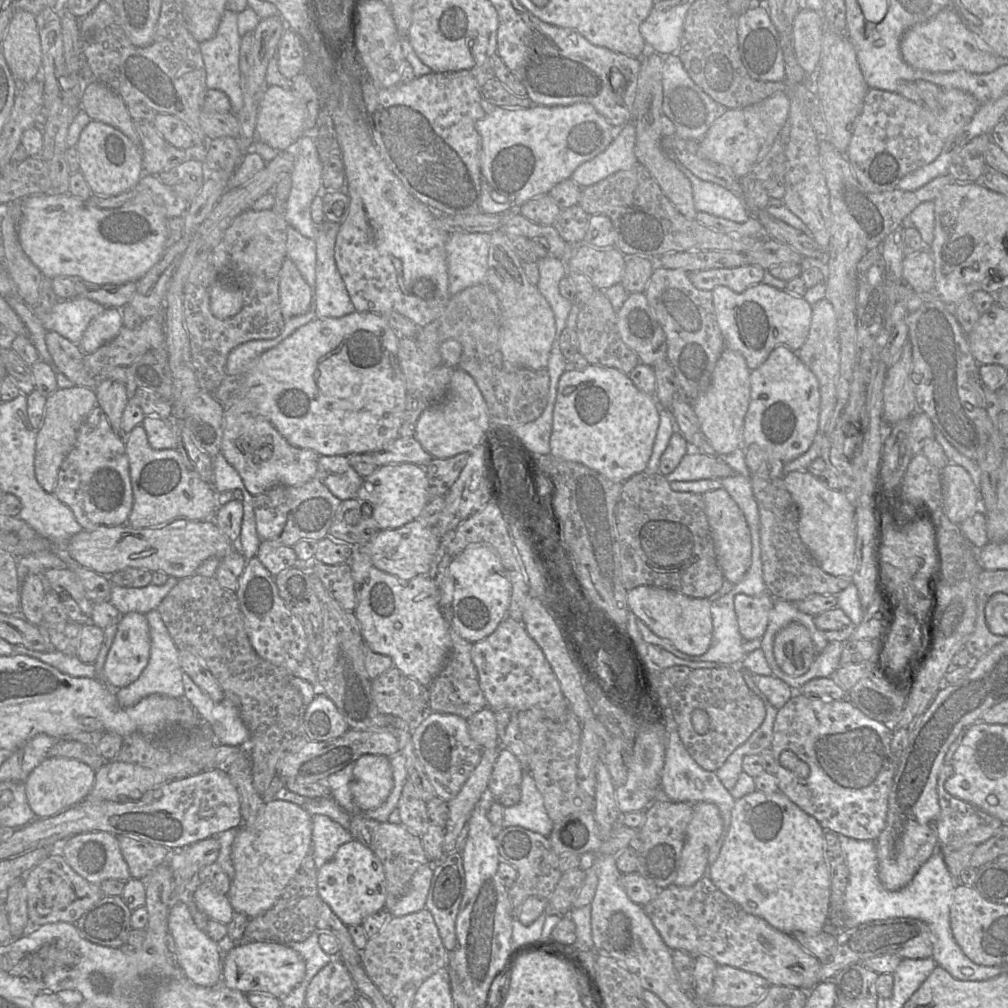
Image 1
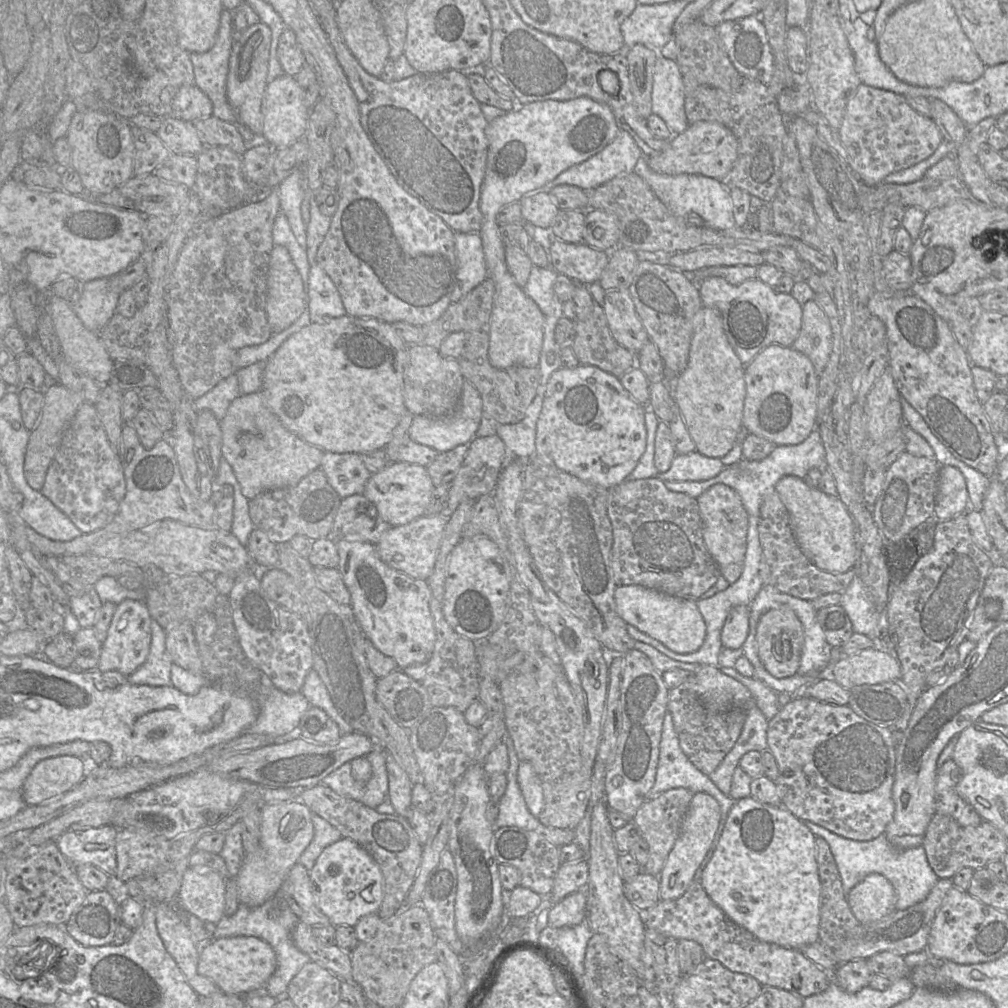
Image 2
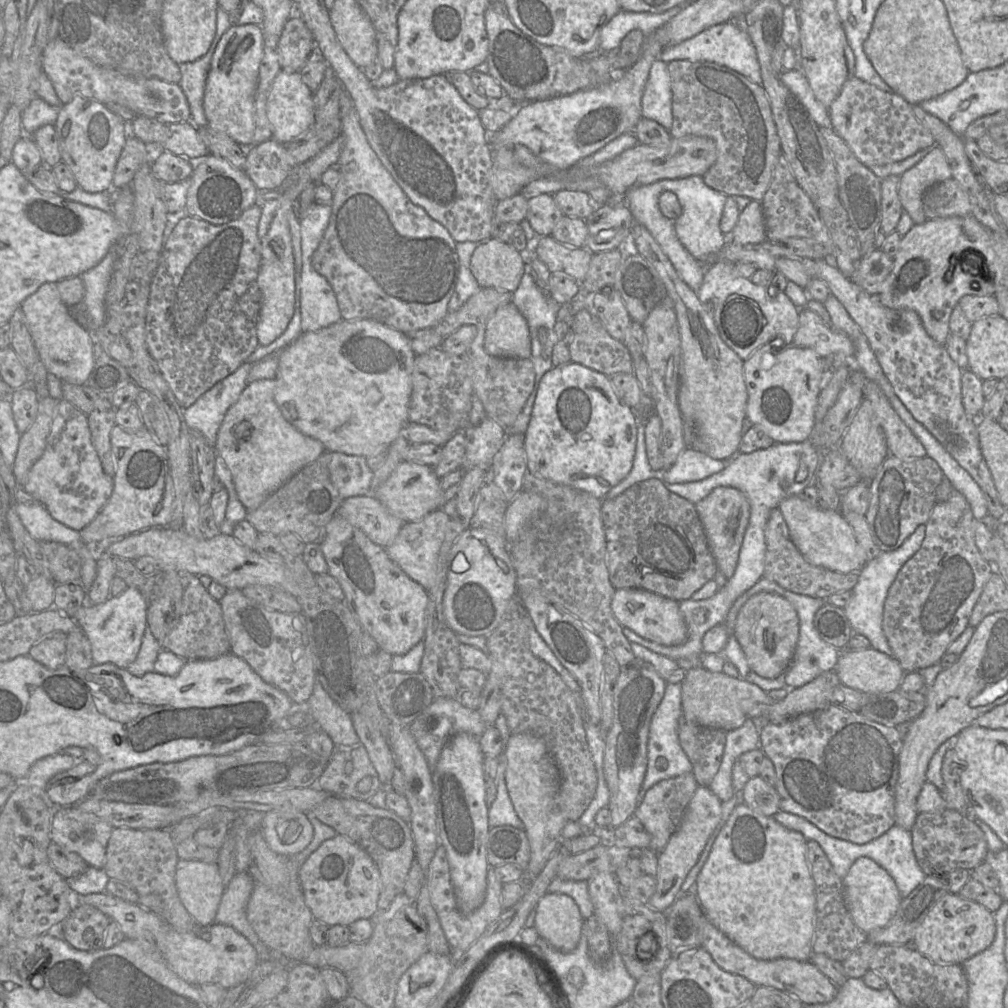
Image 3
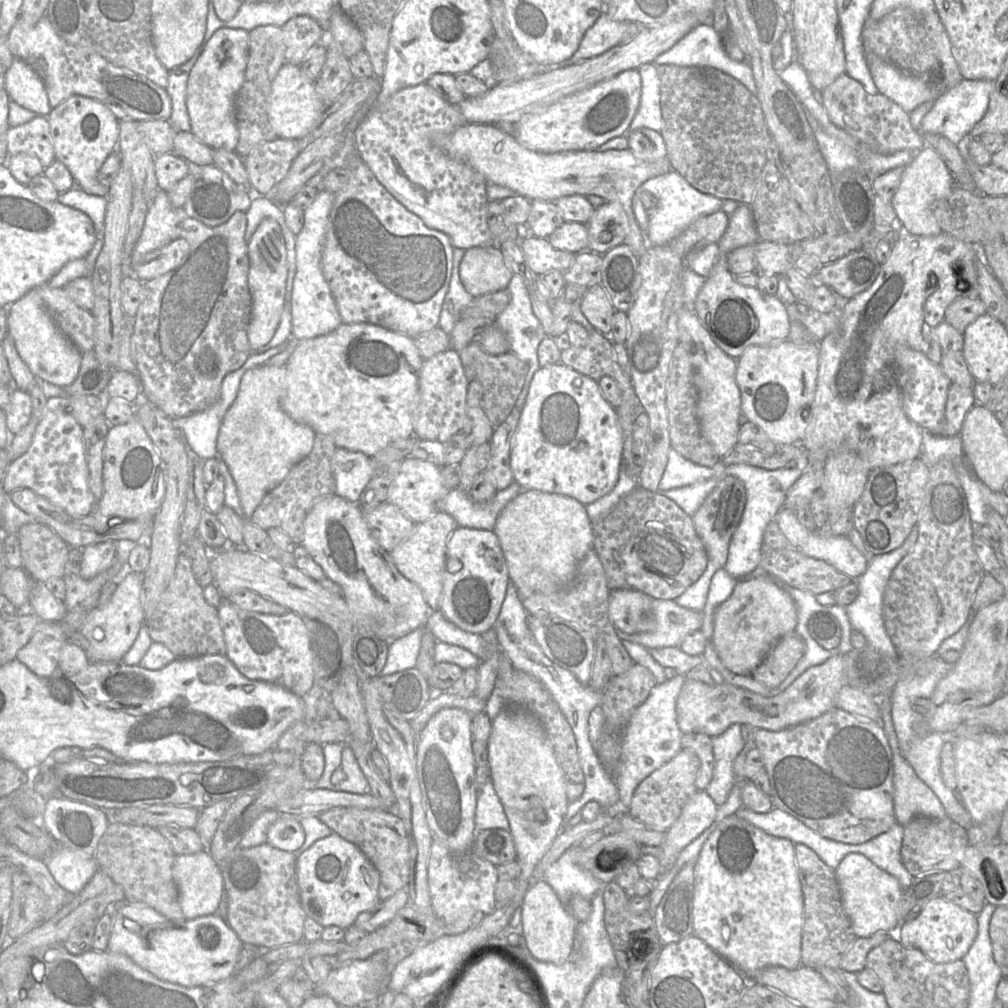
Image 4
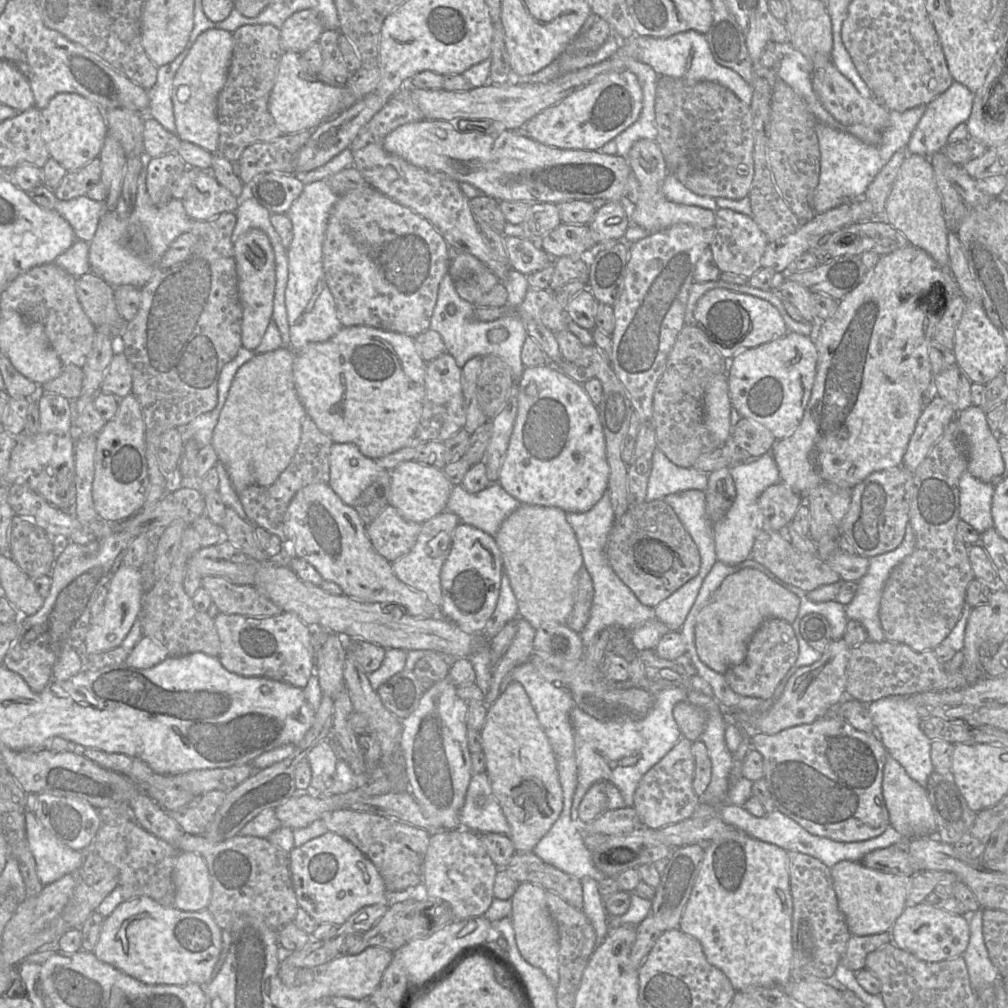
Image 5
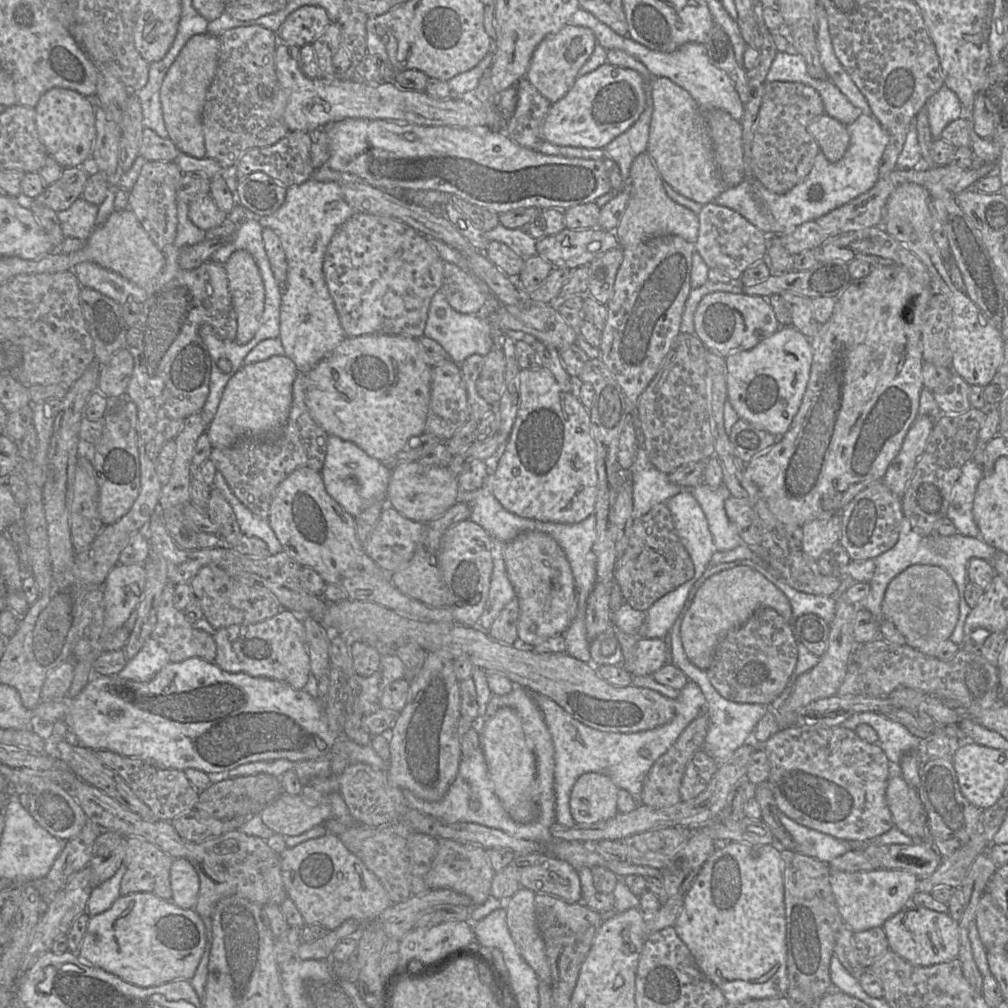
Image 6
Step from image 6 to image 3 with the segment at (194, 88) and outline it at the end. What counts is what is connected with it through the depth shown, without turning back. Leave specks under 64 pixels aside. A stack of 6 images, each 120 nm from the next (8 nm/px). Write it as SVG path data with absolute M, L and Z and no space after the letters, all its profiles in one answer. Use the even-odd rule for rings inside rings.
M231 25L213 53L203 97L207 125L225 133L238 144L251 145L255 130L255 91L263 57L264 35L261 25Z

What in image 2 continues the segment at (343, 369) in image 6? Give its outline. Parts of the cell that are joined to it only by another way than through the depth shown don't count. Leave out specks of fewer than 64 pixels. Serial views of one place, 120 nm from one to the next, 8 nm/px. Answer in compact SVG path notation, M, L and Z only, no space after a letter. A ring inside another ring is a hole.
M344 315L310 323L288 337L265 361L261 391L289 431L322 451L361 455L383 450L407 411L403 389L408 347L390 323L376 318Z

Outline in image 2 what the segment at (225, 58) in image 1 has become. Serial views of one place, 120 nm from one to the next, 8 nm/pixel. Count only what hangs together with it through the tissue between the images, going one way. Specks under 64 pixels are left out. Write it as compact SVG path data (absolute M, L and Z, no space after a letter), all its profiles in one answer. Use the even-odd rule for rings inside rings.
M224 8L214 45L204 53L190 53L190 59L193 65L194 85L212 101L213 116L236 123L237 114L226 94L233 34L235 33L231 28L231 12Z

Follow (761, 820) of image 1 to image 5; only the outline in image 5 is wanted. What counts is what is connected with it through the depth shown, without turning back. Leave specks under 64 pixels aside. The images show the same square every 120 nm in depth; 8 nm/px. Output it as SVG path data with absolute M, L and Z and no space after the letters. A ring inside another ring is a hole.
M732 829L724 832L718 839L701 845L705 852L700 863L699 872L692 888L689 900L684 908L679 928L700 942L707 961L720 969L730 980L736 991L752 987L785 987L791 982L791 964L793 958L792 945L792 915L793 901L790 891L790 876L788 870L788 852L774 844L757 840L746 833Z

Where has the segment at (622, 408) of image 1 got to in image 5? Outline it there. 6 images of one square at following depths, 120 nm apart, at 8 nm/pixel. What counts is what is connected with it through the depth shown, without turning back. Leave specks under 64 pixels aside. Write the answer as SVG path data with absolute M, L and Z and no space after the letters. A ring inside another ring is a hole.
M550 364L534 368L525 368L519 381L517 416L500 470L498 483L508 494L517 499L521 504L556 507L566 513L584 513L597 504L606 492L608 488L609 471L609 465L606 458L605 437L599 419L599 413L596 406L592 403L590 397L586 393L583 384L574 381L565 375L558 367L551 366ZM530 384L536 384L538 389L538 394L536 396L527 395L526 388Z

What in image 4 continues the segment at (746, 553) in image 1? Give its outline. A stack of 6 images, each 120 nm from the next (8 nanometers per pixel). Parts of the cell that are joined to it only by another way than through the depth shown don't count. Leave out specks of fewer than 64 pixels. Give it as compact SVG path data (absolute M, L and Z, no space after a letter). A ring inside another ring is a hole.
M726 476L706 497L692 517L694 529L703 543L709 561L720 569L724 568L731 537L740 523L746 504L746 491L743 483L734 476Z

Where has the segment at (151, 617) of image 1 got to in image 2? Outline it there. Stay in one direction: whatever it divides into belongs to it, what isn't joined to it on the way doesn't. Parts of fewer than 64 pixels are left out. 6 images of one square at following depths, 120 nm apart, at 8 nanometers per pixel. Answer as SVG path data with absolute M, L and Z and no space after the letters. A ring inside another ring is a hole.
M151 619L150 626L149 653L145 662L128 676L128 681L133 685L172 686L173 661L166 650L165 630L154 619Z

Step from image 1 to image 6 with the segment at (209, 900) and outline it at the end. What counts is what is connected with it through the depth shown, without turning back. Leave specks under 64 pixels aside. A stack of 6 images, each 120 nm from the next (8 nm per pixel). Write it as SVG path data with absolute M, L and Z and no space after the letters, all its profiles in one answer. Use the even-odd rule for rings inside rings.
M184 858L173 859L170 868L172 902L182 909L193 909L196 905L200 882L192 864Z

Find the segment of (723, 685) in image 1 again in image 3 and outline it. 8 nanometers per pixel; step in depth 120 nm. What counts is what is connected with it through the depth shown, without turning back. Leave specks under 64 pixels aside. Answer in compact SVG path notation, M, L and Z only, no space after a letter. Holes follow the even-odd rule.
M681 715L678 726L680 745L692 764L699 786L709 786L719 770L727 732L701 726Z

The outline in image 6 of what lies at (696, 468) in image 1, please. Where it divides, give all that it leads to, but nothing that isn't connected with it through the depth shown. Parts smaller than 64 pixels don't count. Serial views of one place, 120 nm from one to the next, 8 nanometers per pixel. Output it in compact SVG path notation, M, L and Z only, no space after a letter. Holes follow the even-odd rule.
M640 447L631 467L633 519L647 514L653 507L665 503L682 492L692 493L696 487L682 487L672 483L669 475L657 470Z

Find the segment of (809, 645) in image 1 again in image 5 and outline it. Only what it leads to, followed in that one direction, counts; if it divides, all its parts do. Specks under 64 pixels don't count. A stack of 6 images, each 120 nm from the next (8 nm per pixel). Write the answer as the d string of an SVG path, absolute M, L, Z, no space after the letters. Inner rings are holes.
M746 567L728 575L696 617L695 647L700 660L710 669L724 675L729 668L744 661L748 643L763 621L769 618L779 618L791 624L797 617L799 604L799 598L795 594L754 568Z

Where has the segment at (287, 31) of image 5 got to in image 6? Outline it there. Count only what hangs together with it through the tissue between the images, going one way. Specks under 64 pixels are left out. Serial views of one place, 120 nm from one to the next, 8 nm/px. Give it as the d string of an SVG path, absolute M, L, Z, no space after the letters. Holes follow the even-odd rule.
M305 5L290 13L276 34L279 42L302 47L311 44L329 23L324 8Z

